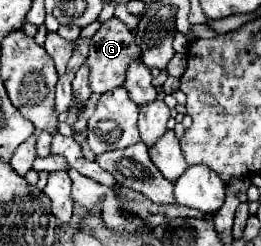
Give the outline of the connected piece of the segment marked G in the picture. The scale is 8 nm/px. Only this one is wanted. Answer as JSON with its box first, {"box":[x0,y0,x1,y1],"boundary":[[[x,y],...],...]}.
{"box":[87,18,141,94],"boundary":[[[117,18],[105,22],[97,34],[91,38],[89,46],[89,56],[87,56],[87,66],[89,66],[89,86],[95,94],[105,94],[117,86],[123,86],[125,82],[125,72],[131,64],[131,60],[141,60],[141,50],[135,44],[131,30]]]}

